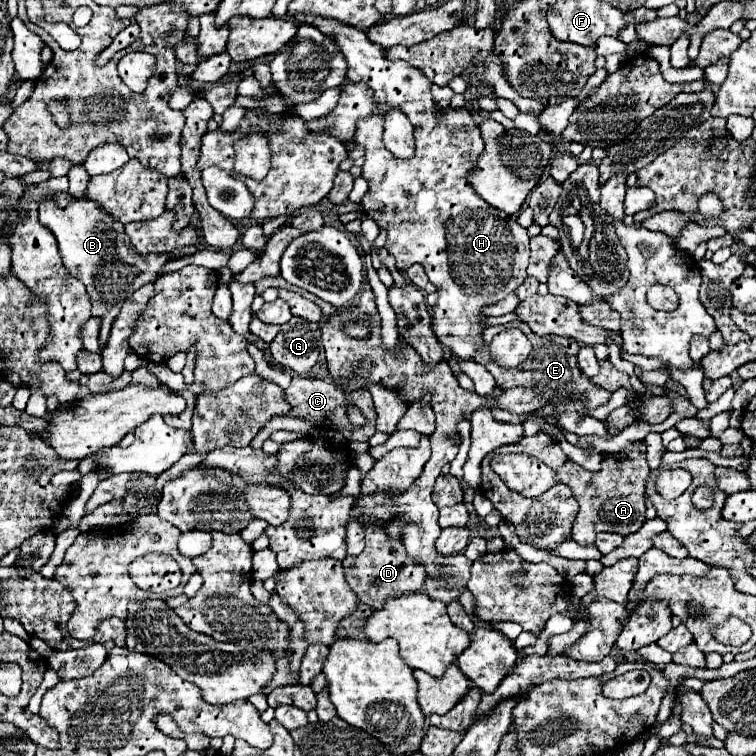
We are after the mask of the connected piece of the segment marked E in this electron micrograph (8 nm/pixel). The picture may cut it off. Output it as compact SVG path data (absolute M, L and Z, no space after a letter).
M514 320L510 324L506 324L506 328L520 328L530 344L532 344L532 352L530 356L518 366L518 368L500 368L498 364L492 362L490 354L488 354L488 344L484 342L484 346L474 354L474 362L480 362L482 366L486 366L486 370L494 376L496 384L504 390L508 388L516 388L516 386L524 386L524 388L530 388L530 390L536 390L536 394L544 394L548 396L548 400L554 404L554 402L560 402L560 398L568 400L570 394L574 392L584 392L586 396L580 400L580 402L572 402L572 404L564 404L564 406L556 406L554 404L554 418L558 418L560 412L582 412L586 414L590 408L596 408L596 406L602 406L610 400L610 392L606 390L600 390L596 388L588 378L584 378L584 374L580 374L578 370L578 362L576 362L576 356L578 356L578 342L572 342L572 338L560 338L560 336L536 336L528 330L528 326L524 326L522 322Z

